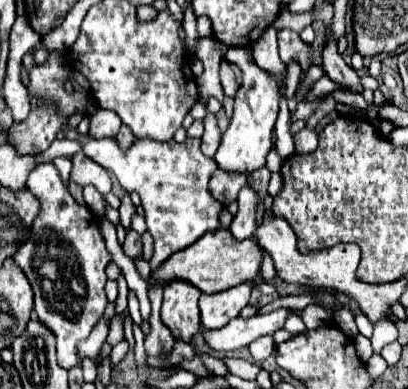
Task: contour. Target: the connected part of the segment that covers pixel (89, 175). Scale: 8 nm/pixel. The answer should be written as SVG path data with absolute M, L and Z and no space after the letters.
M78 152L72 156L72 172L70 172L70 180L74 180L80 186L94 186L100 194L108 194L110 192L110 178L108 178L108 170L104 170L102 166L98 166L96 162L92 162L86 154Z

